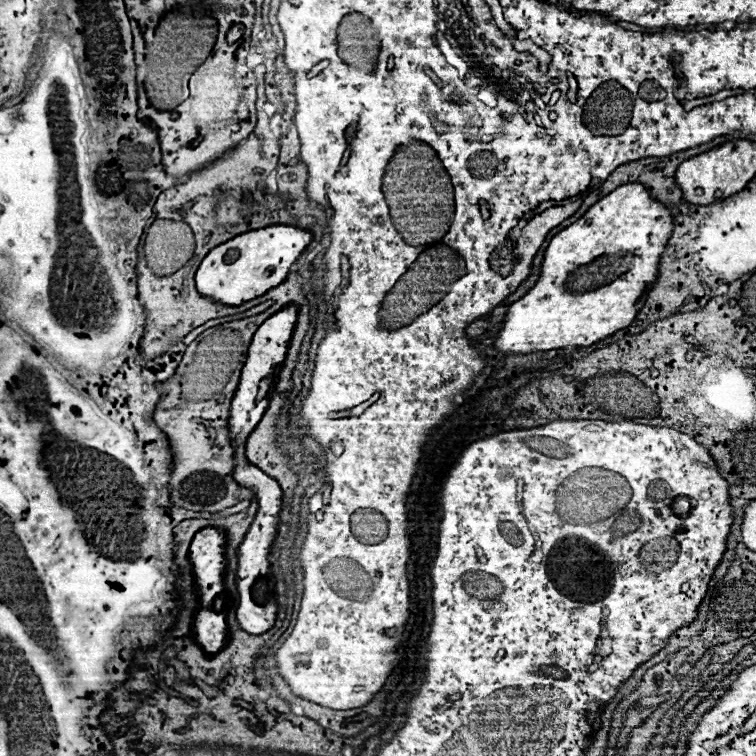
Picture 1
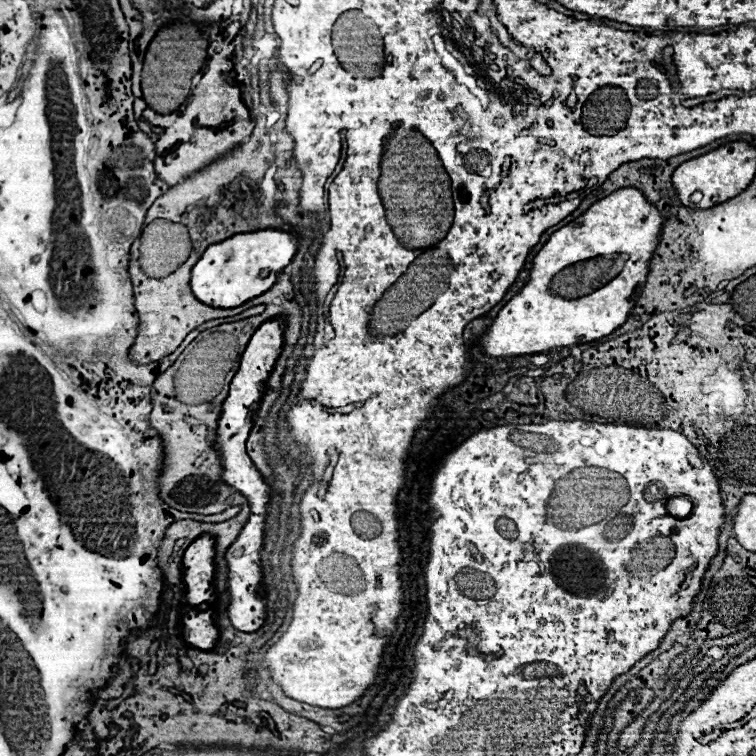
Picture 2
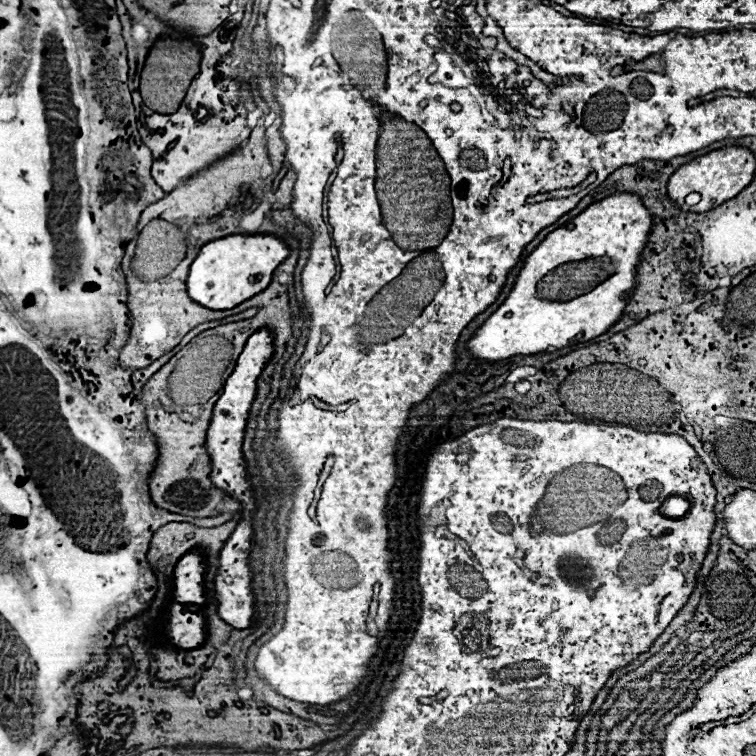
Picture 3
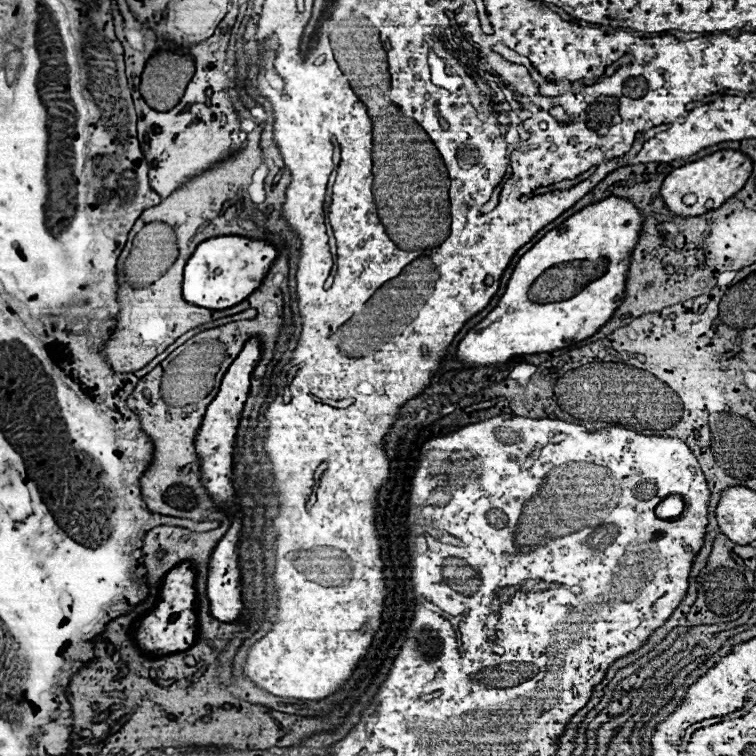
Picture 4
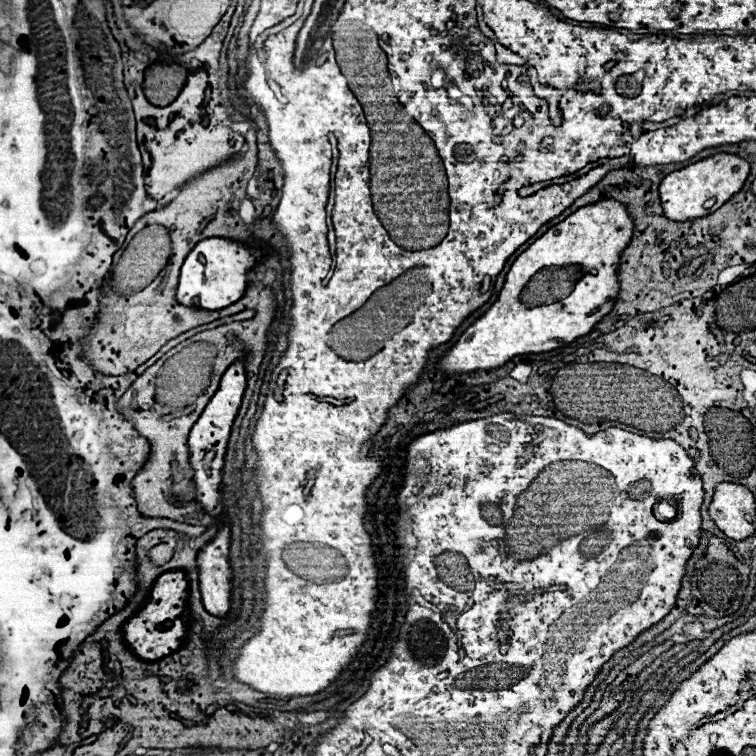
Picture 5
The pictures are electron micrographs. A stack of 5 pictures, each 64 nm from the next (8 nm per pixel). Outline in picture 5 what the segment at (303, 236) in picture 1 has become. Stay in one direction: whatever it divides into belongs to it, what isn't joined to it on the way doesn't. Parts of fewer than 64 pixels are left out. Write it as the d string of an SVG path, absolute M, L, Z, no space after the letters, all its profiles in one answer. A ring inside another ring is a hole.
M206 238L200 240L194 250L186 256L180 272L180 282L176 298L180 304L204 310L222 310L234 304L248 290L248 274L264 260L268 252L262 248L252 248L230 238Z

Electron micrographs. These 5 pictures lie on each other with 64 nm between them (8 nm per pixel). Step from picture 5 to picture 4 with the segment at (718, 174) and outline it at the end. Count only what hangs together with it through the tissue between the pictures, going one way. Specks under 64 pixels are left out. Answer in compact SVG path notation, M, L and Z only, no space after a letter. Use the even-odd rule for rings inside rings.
M720 150L670 172L670 176L662 184L662 198L668 204L670 212L676 216L700 216L708 210L706 208L708 200L714 202L712 208L720 208L732 194L740 192L740 188L744 188L744 184L748 182L750 174L752 174L752 160L746 154L738 150ZM686 194L696 194L698 202L692 206L686 206L682 202Z

